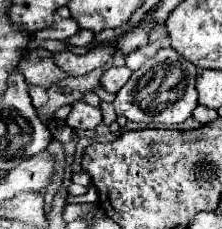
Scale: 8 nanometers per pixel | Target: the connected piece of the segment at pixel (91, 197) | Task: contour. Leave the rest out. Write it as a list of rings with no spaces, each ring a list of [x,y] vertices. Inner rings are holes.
[[[91,185],[87,193],[82,196],[69,195],[67,198],[67,202],[69,204],[96,203],[97,200],[98,200],[97,189],[94,185]]]

